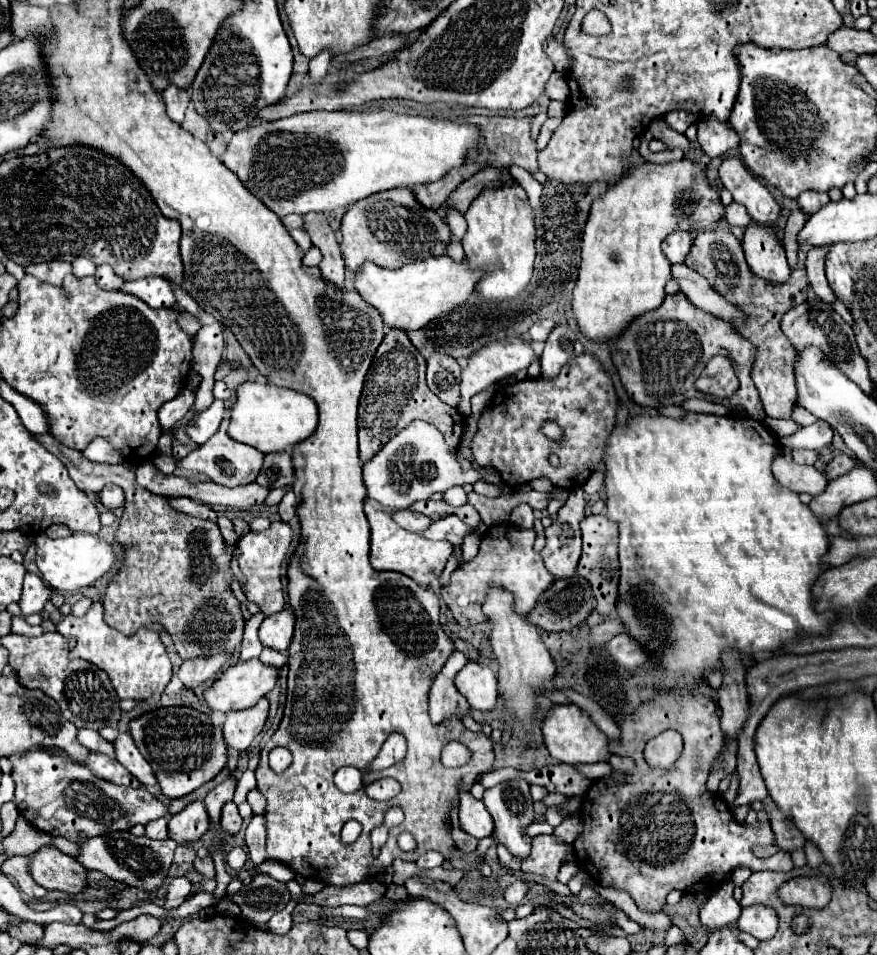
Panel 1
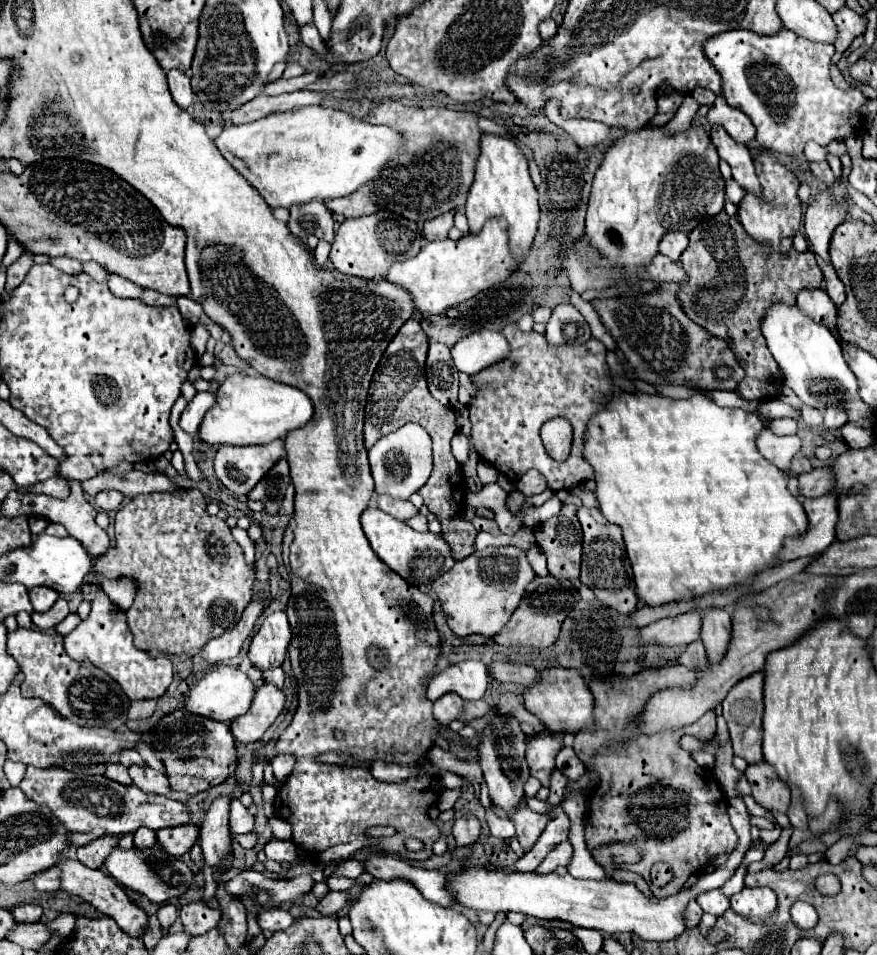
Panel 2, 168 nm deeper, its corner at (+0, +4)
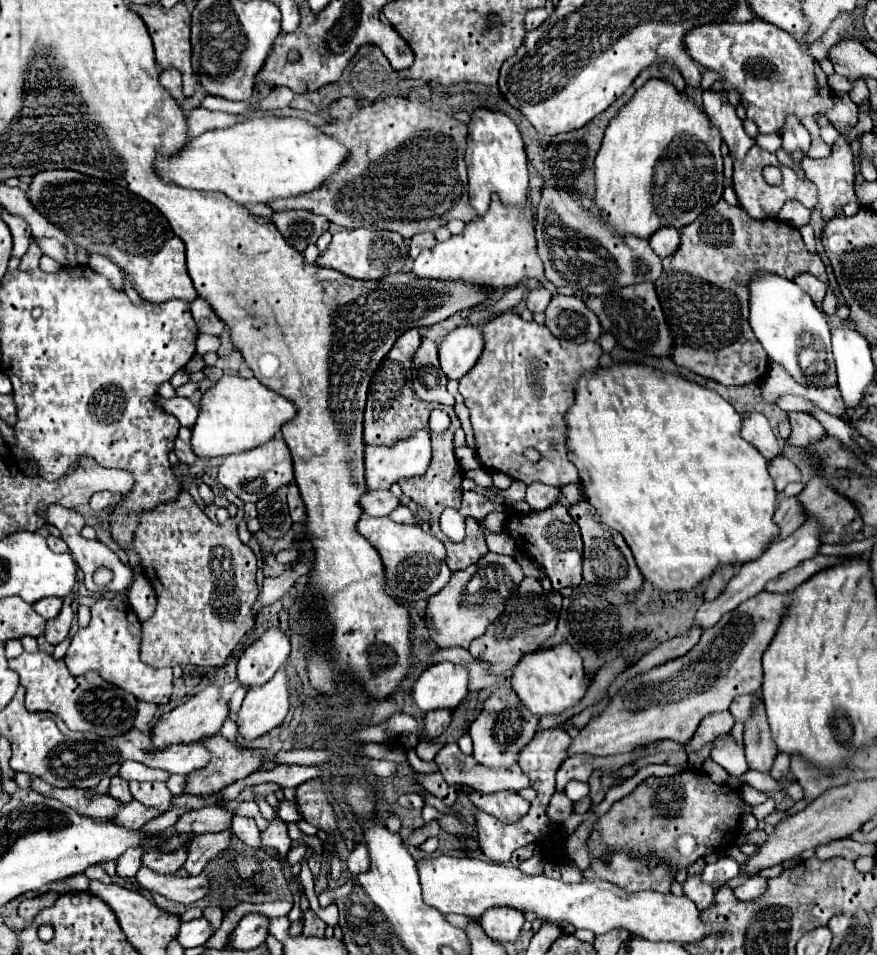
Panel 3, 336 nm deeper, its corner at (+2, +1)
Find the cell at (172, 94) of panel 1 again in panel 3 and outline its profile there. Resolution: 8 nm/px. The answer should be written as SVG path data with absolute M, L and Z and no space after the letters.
M167 68L161 72L159 76L159 82L161 86L177 100L177 102L183 102L185 96L183 96L183 90L181 90L181 72L177 68Z

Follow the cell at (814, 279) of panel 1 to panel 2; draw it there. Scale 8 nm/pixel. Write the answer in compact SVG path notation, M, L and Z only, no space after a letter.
M821 191L815 201L805 211L805 237L809 241L809 247L817 257L821 257L825 263L829 261L829 243L835 227L843 221L843 213L835 213L831 209L831 191Z

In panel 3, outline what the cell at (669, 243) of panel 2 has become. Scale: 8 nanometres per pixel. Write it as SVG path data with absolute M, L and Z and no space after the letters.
M665 226L665 228L659 228L657 232L653 232L653 236L649 238L649 244L653 248L653 252L659 256L659 258L665 258L665 256L671 256L675 250L677 250L677 244L679 244L679 232L671 226Z

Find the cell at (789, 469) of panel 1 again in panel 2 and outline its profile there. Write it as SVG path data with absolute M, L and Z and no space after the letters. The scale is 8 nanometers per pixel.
M765 427L757 437L757 449L769 463L779 467L781 471L789 471L793 455L801 449L801 439L797 435L779 437Z

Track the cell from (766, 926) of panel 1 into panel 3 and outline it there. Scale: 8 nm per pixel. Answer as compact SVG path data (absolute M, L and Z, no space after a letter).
M753 876L753 878L745 880L743 884L739 884L733 892L739 900L749 902L749 900L757 900L759 896L763 896L765 890L767 890L767 880L761 876Z

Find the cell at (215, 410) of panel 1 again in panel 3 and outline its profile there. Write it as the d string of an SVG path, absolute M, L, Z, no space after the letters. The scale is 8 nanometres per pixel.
M157 396L155 402L161 406L163 412L175 416L179 420L181 426L187 426L191 428L197 420L197 414L199 414L199 408L189 400L189 398L179 398L179 396L173 396L173 398L163 398L163 396Z

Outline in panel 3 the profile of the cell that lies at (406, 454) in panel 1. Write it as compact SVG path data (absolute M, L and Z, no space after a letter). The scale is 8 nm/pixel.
M415 432L409 440L397 442L393 448L387 446L365 446L365 484L369 490L389 490L399 478L411 478L425 474L431 460L431 442L427 432Z

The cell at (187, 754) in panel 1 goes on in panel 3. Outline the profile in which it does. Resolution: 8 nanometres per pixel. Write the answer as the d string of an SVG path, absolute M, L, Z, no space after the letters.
M221 734L203 740L203 744L209 748L209 752L213 752L213 764L201 768L201 772L189 774L187 792L193 796L215 794L225 786L247 778L265 764L263 750L241 750Z

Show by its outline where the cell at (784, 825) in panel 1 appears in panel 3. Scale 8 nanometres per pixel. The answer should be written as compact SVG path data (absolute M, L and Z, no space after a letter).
M761 698L755 704L751 718L745 722L743 740L745 740L745 754L747 754L749 766L759 772L769 772L777 756L777 748L769 732L769 722L767 722L767 714Z

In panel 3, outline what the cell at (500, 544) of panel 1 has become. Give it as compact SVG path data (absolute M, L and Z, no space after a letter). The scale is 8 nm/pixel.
M487 552L479 562L471 564L469 568L453 572L445 588L441 588L435 596L427 600L425 626L435 628L441 636L441 642L435 644L441 648L469 648L469 644L479 638L485 628L503 612L507 600L513 598L513 592L517 592L523 578L525 576L521 566L511 556L501 556L493 552Z

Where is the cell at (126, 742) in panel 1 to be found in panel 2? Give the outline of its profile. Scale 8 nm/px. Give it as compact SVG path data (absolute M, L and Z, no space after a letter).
M131 765L129 767L129 775L133 779L133 785L137 785L139 789L147 791L147 793L161 793L167 795L169 793L169 783L167 777L151 767L137 767Z

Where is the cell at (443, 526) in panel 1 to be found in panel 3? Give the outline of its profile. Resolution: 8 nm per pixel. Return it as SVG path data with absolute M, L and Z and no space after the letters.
M397 506L391 514L389 514L389 518L391 520L395 520L395 522L403 522L403 524L413 524L415 520L413 520L413 514L411 514L411 510L407 508L407 506Z

